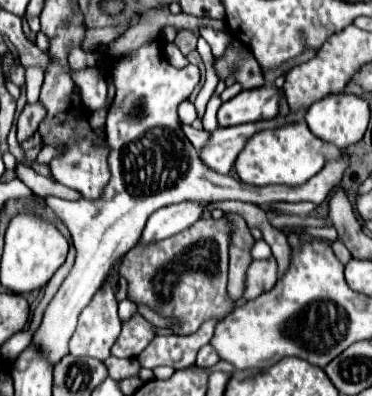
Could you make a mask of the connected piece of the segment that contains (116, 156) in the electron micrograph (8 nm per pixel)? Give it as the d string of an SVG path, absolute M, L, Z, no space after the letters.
M160 35L146 41L140 49L124 53L116 59L112 69L116 97L106 119L106 135L110 145L108 163L112 179L98 201L62 201L58 197L46 199L54 213L66 223L76 249L74 265L60 285L58 293L46 307L42 325L32 337L34 343L44 347L52 363L58 363L68 353L68 339L76 329L76 319L104 283L112 263L138 243L146 219L160 207L176 205L182 201L208 203L224 199L248 201L260 207L278 201L312 201L318 205L340 183L342 173L348 165L344 157L326 163L318 175L314 175L300 187L252 187L232 179L230 175L218 175L210 171L200 161L198 151L192 147L192 143L184 139L176 113L178 103L190 97L198 81L198 67L190 65L186 69L176 69L166 63L162 55Z

